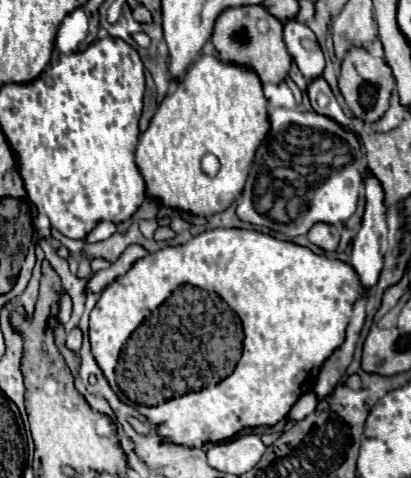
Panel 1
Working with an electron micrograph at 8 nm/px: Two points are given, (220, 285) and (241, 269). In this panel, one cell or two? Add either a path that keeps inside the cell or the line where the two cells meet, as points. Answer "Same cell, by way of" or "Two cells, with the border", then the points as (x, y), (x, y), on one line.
Same cell, by way of (230, 274)

